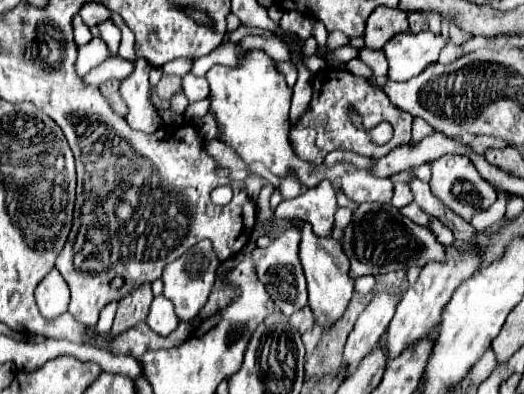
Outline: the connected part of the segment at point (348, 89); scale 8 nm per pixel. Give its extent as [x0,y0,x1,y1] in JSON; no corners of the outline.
[288,68,412,164]

